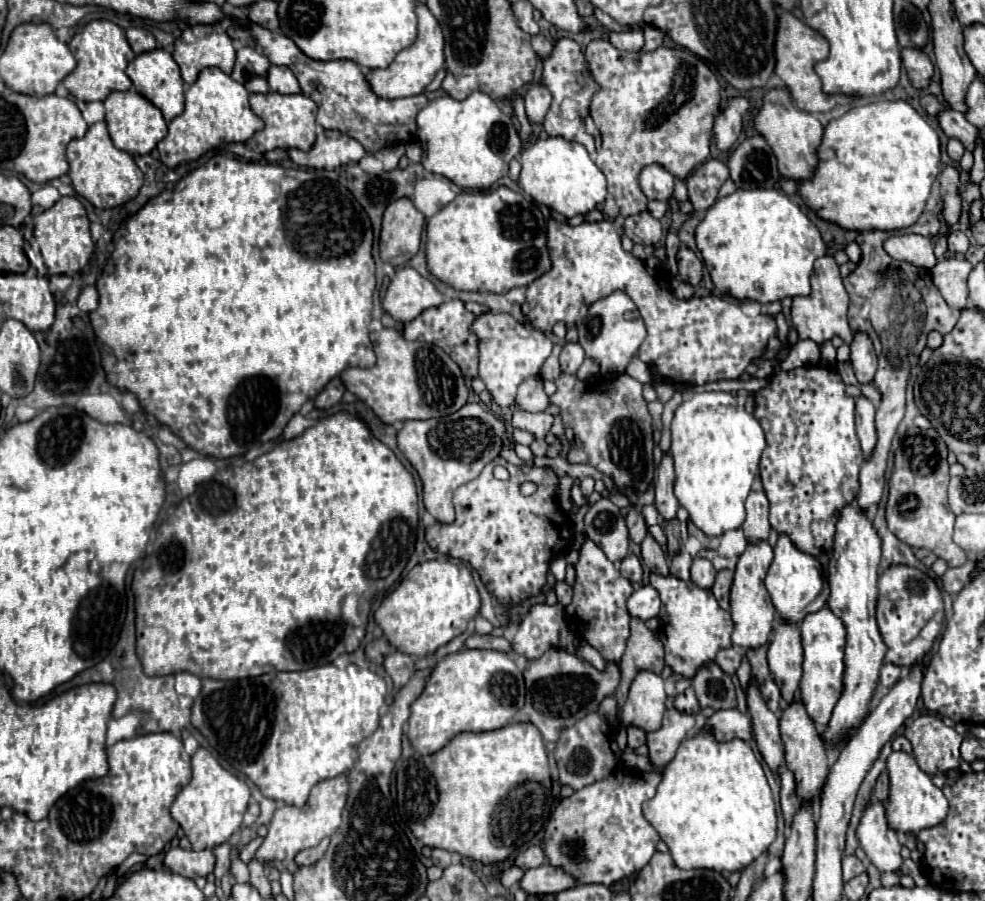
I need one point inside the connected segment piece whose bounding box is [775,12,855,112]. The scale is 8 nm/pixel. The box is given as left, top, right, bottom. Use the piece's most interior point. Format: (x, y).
(797, 47)

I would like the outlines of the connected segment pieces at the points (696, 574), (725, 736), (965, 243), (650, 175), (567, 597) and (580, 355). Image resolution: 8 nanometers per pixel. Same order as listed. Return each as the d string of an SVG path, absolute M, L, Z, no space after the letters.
M693 558L691 564L691 580L699 586L699 588L711 588L713 580L715 580L715 568L707 558Z
M737 708L731 710L717 710L707 722L705 728L713 728L717 740L731 740L741 738L745 742L753 740L753 726L749 714L739 712Z
M953 230L949 234L949 252L951 254L965 254L969 250L969 238L961 230Z
M649 164L639 174L639 186L649 200L669 200L673 194L673 174L661 164Z
M565 580L555 584L555 594L557 594L559 604L563 604L563 606L567 606L571 602L571 598L573 598L573 590L571 590L571 586Z
M567 342L563 346L563 352L561 352L561 370L563 372L569 372L569 374L575 374L579 370L579 366L583 364L585 360L585 350L581 348L579 342Z

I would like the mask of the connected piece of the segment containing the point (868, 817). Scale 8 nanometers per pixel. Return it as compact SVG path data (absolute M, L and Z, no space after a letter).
M881 802L867 804L857 828L857 838L867 858L879 872L899 872L903 862L899 854L901 844L897 832L887 826L885 808Z

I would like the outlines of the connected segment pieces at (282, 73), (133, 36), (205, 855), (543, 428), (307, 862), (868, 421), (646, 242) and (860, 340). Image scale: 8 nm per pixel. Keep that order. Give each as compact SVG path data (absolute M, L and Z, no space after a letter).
M271 66L267 72L267 82L269 88L279 94L295 94L301 90L295 74L287 66Z
M129 28L127 30L127 40L129 40L129 46L133 48L135 54L143 54L143 52L149 52L149 50L157 48L155 36L145 28Z
M179 846L171 848L165 858L163 866L175 874L197 878L197 876L207 876L213 872L213 852L211 850L183 850Z
M517 410L517 412L513 414L511 426L533 434L533 438L545 438L547 432L549 432L551 422L553 422L553 416L547 414L547 412L537 412L537 414L533 414L533 412Z
M299 852L295 856L295 862L297 862L299 868L301 866L311 866L311 864L317 864L323 856L325 856L325 852Z
M859 396L855 400L855 422L857 422L859 442L861 442L863 454L867 458L869 452L873 452L873 444L877 442L877 434L875 434L875 406L865 396Z
M647 210L639 212L637 216L629 216L625 220L625 234L635 242L643 246L653 246L663 236L663 226L657 218L653 218Z
M857 330L851 342L851 366L859 382L871 382L877 370L877 356L867 332Z

